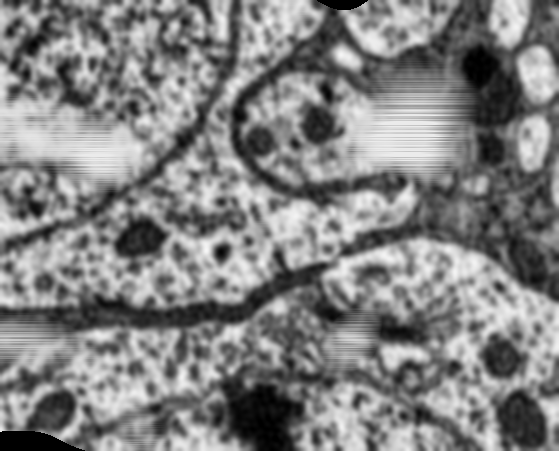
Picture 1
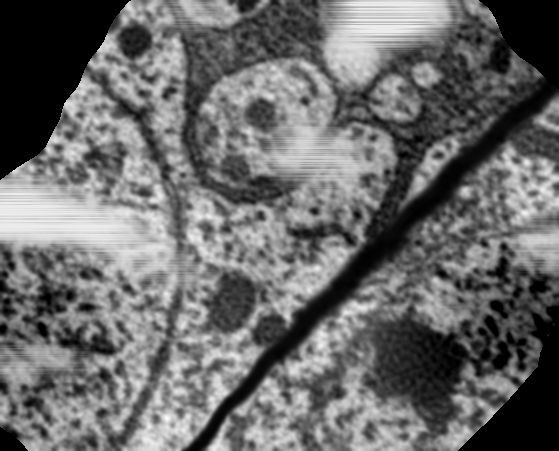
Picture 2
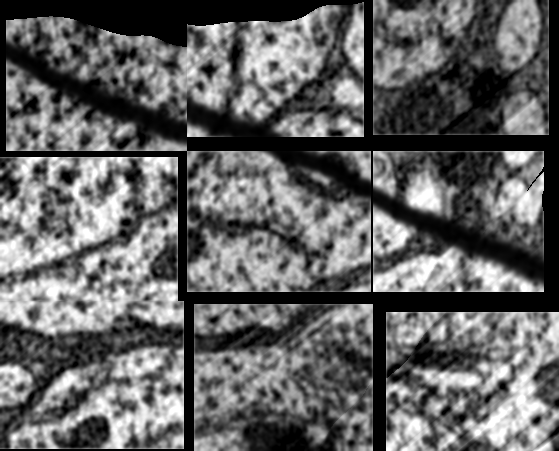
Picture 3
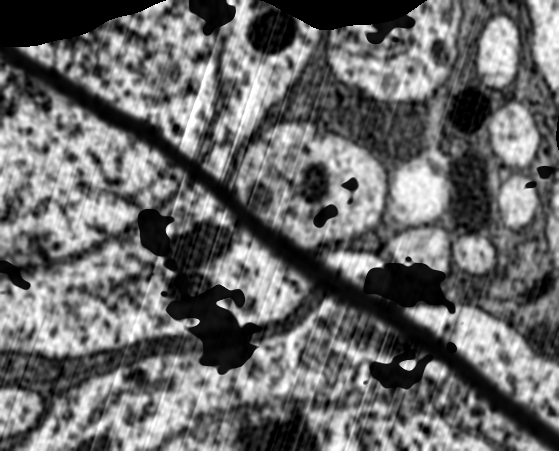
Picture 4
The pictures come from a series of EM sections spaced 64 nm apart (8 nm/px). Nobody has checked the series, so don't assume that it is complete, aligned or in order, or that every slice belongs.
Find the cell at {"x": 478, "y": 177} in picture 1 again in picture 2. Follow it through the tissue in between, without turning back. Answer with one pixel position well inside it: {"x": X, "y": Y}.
{"x": 425, "y": 75}

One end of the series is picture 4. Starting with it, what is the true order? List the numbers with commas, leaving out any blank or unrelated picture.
4, 2, 3, 1

